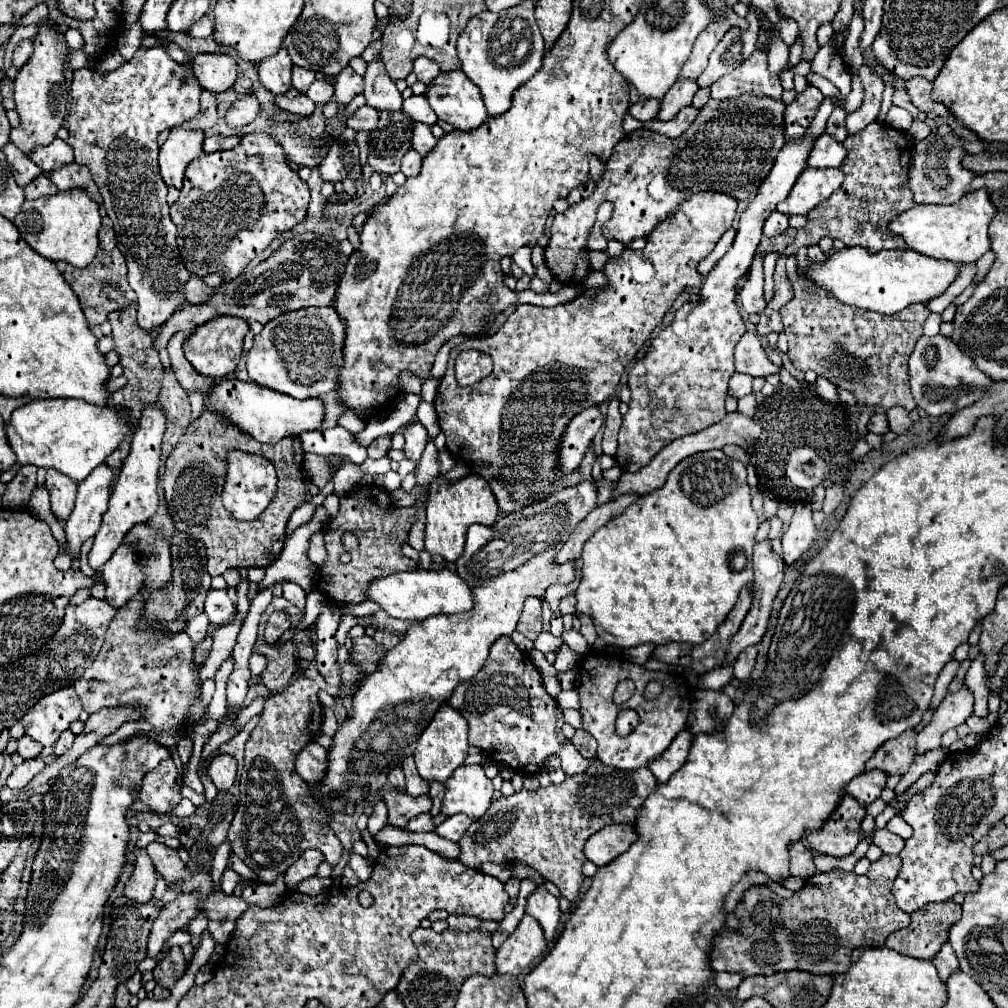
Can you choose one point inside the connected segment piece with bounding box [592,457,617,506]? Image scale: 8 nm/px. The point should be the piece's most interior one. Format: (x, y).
(605, 493)

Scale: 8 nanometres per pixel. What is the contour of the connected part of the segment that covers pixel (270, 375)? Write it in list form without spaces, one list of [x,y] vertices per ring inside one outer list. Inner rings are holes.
[[[334,306],[280,314],[280,318],[266,322],[264,330],[254,336],[254,346],[246,358],[246,370],[260,386],[290,394],[298,400],[316,398],[338,390],[340,386],[338,378],[344,358],[344,338],[346,322],[340,320]]]

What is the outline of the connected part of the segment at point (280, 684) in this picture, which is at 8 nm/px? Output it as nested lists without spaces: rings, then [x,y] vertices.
[[[288,640],[280,650],[275,645],[268,645],[263,641],[257,641],[256,644],[260,644],[262,652],[254,652],[253,647],[253,653],[263,654],[268,659],[268,666],[262,672],[262,684],[268,688],[268,692],[284,690],[298,666],[296,644]]]

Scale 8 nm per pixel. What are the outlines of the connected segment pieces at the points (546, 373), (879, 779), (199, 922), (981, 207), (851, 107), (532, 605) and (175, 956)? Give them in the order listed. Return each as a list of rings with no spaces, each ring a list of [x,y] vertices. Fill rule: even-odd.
[[[720,192],[692,194],[692,198],[680,204],[680,208],[646,238],[646,246],[642,250],[624,248],[620,256],[608,258],[604,266],[608,284],[604,288],[594,288],[592,298],[578,296],[574,302],[552,308],[520,304],[496,334],[484,338],[474,336],[452,348],[448,370],[440,382],[434,402],[440,428],[446,434],[446,450],[456,460],[466,464],[492,464],[492,470],[484,470],[482,474],[488,476],[502,514],[532,504],[532,498],[540,492],[552,494],[552,482],[560,478],[556,472],[556,446],[566,424],[580,410],[596,406],[616,394],[616,386],[626,366],[634,360],[642,344],[662,322],[672,302],[686,288],[700,288],[702,274],[698,272],[698,262],[712,252],[720,236],[732,226],[736,204],[738,202],[734,198]],[[468,348],[488,352],[494,360],[494,370],[480,382],[460,388],[454,380],[454,350]],[[516,454],[540,454],[540,466],[516,466]]]
[[[872,770],[868,774],[858,774],[856,778],[852,778],[852,782],[848,782],[846,786],[846,794],[856,798],[862,806],[868,806],[880,796],[884,786],[886,774],[882,770]]]
[[[198,914],[194,920],[190,920],[190,924],[188,924],[188,932],[192,934],[192,946],[194,946],[194,948],[198,946],[198,942],[200,942],[200,934],[202,934],[206,928],[208,928],[208,920],[206,920],[206,916]]]
[[[974,190],[960,198],[956,204],[930,204],[930,206],[914,206],[904,214],[896,216],[890,222],[890,230],[906,240],[910,250],[916,250],[924,256],[932,256],[938,260],[950,260],[956,264],[976,262],[982,254],[990,250],[988,224],[992,222],[996,208],[988,198],[986,190]]]
[[[853,75],[851,87],[852,92],[850,92],[850,96],[848,96],[846,104],[844,104],[844,108],[846,108],[846,112],[848,112],[848,114],[850,114],[850,112],[854,112],[856,108],[860,108],[860,104],[862,104],[862,98],[864,98],[864,92],[862,92],[862,84],[860,84],[858,76]]]
[[[526,598],[516,630],[530,640],[534,640],[540,634],[542,630],[542,600],[540,598]]]
[[[172,946],[164,956],[164,960],[158,962],[158,966],[154,968],[154,980],[158,986],[170,990],[174,988],[176,980],[184,974],[184,970],[186,970],[186,960],[182,956],[182,950],[180,946]]]

